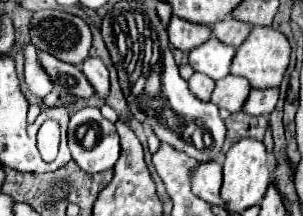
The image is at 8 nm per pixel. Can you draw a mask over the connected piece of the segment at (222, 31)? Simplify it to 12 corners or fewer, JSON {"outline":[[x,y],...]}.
{"outline":[[227,17],[215,23],[213,37],[239,47],[253,25]]}

